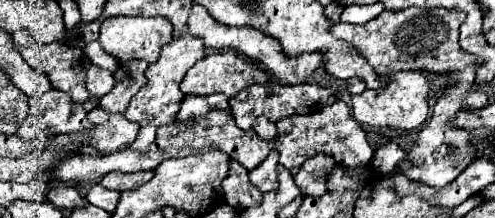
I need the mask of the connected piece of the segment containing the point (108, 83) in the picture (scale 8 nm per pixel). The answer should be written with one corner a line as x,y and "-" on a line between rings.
90,65
88,75
86,75
86,87
94,97
102,97
114,87
114,77
108,69
100,69
96,65

